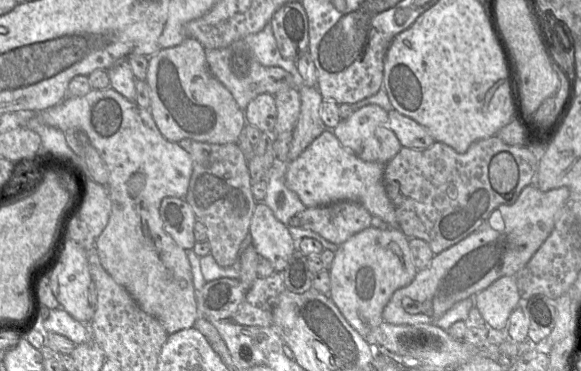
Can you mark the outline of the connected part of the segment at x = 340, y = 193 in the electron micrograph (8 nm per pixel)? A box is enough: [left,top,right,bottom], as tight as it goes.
[285,129,397,227]

